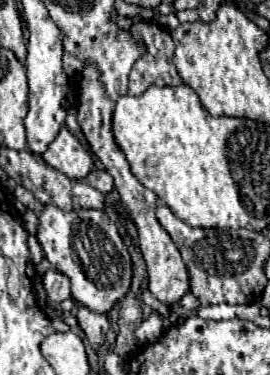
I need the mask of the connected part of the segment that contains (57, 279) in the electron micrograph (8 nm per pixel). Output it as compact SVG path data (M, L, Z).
M55 270L45 272L43 286L47 290L47 300L51 306L59 306L63 300L69 298L69 280L67 280L67 276L63 276Z

